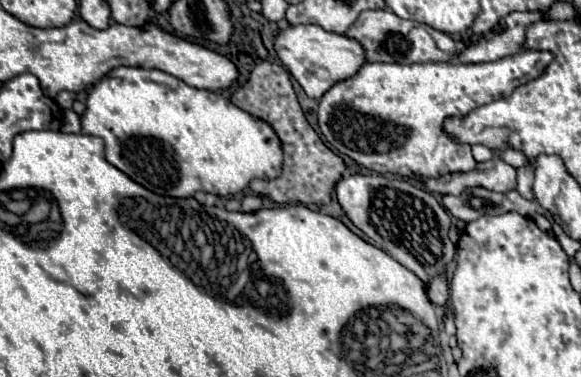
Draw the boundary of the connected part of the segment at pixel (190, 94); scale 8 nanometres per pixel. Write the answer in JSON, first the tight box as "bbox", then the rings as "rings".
{"bbox":[81,67,281,197],"rings":[[[117,67],[109,71],[89,93],[81,127],[85,135],[97,135],[105,141],[105,159],[113,167],[163,197],[193,197],[197,191],[233,197],[247,189],[251,179],[275,179],[281,175],[281,141],[269,123],[249,115],[215,91],[189,87],[159,69]]]}

